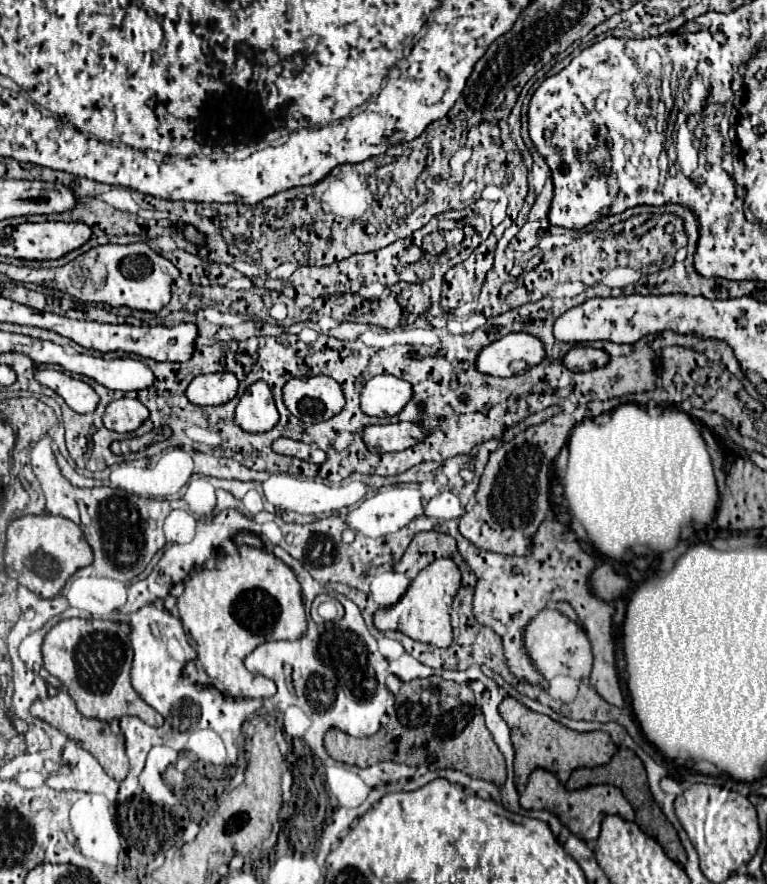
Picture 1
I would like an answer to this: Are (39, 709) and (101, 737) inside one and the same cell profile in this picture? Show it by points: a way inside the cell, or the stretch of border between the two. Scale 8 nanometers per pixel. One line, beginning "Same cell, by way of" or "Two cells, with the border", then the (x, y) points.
Same cell, by way of (100, 738)

